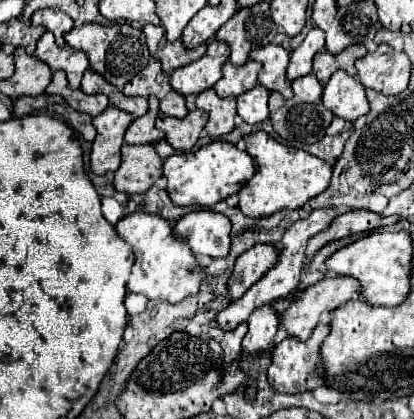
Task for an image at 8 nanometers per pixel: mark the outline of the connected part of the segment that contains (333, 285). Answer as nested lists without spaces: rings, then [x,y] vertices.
[[[325,276],[321,282],[305,288],[289,308],[279,314],[281,326],[289,336],[307,340],[313,328],[319,324],[323,312],[331,312],[357,296],[361,290],[359,282],[349,276]]]

